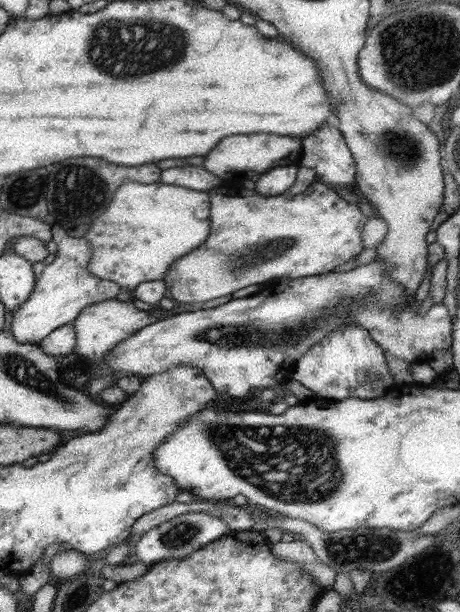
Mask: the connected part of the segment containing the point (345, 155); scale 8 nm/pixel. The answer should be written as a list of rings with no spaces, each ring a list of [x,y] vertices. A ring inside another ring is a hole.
[[[335,122],[324,124],[324,127],[318,128],[311,136],[306,136],[302,139],[302,146],[298,165],[315,170],[320,182],[328,186],[332,184],[332,187],[347,186],[355,182],[356,162]]]

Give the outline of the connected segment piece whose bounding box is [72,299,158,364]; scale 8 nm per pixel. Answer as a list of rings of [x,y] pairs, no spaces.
[[[118,299],[105,300],[84,307],[80,315],[73,320],[76,330],[76,346],[74,353],[87,363],[102,364],[106,360],[108,352],[116,348],[122,340],[133,336],[136,331],[141,330],[149,324],[154,324],[158,318],[150,315],[148,311],[138,309],[131,300],[119,301]]]

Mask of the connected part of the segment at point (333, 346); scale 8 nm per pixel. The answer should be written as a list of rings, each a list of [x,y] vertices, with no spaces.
[[[346,325],[344,329],[332,331],[321,340],[320,346],[302,355],[296,361],[291,378],[312,390],[314,397],[338,401],[348,398],[370,400],[376,396],[384,397],[390,394],[388,388],[396,384],[394,376],[389,372],[385,355],[368,331],[358,325]]]

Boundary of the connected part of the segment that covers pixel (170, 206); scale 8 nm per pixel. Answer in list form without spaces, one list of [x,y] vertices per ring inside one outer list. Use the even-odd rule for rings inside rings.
[[[161,181],[152,184],[138,184],[138,182],[128,182],[128,184],[122,184],[122,186],[120,186],[120,190],[116,190],[116,196],[114,196],[114,200],[112,200],[110,208],[108,208],[104,214],[100,215],[96,222],[91,222],[94,228],[92,228],[92,226],[89,227],[88,233],[83,236],[84,240],[88,240],[88,243],[90,244],[90,252],[92,252],[92,255],[90,255],[90,263],[88,263],[88,272],[92,272],[94,276],[98,276],[99,278],[102,278],[102,280],[112,280],[112,282],[119,284],[122,290],[130,291],[133,291],[141,282],[163,280],[164,275],[166,275],[166,271],[170,269],[172,263],[175,263],[176,260],[180,259],[181,256],[188,254],[188,252],[192,252],[194,248],[198,248],[198,246],[200,246],[200,244],[202,244],[202,242],[204,242],[210,234],[211,201],[209,194],[206,194],[206,192],[208,191],[195,191],[181,186],[164,184]]]

